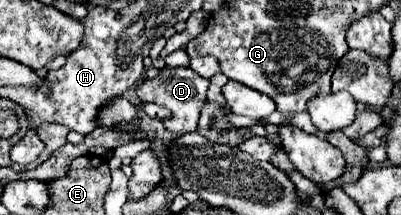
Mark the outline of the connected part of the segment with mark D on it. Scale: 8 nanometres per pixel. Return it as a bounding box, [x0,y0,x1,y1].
[135,67,209,133]

